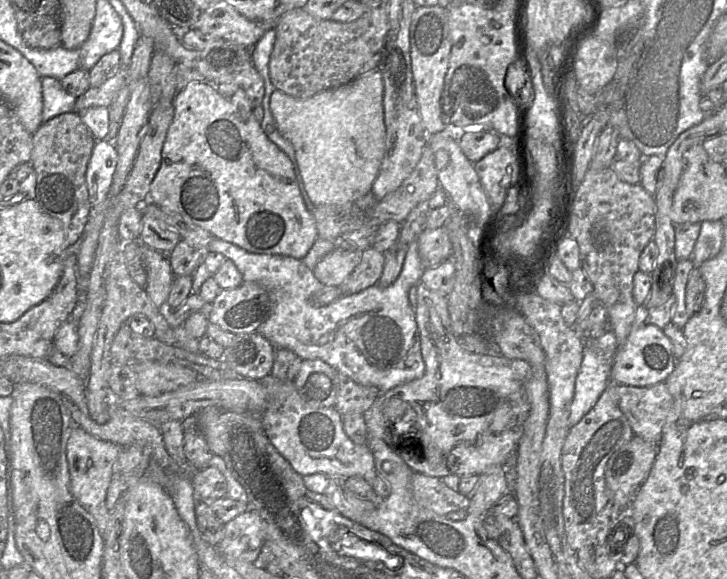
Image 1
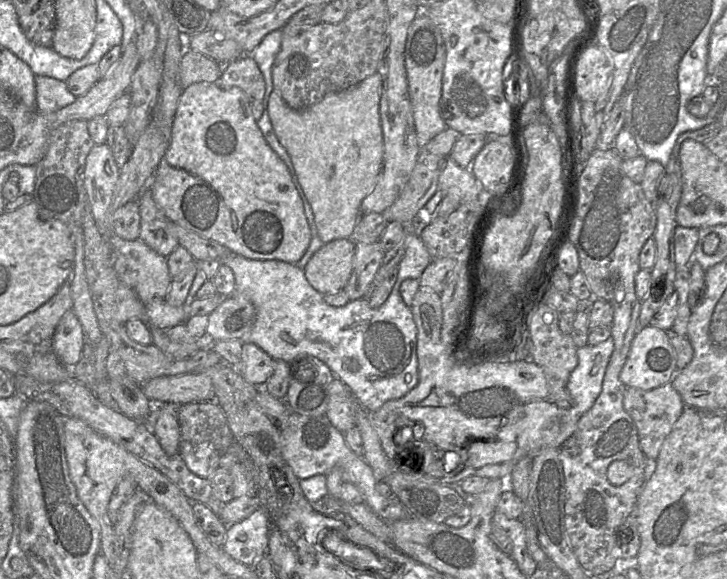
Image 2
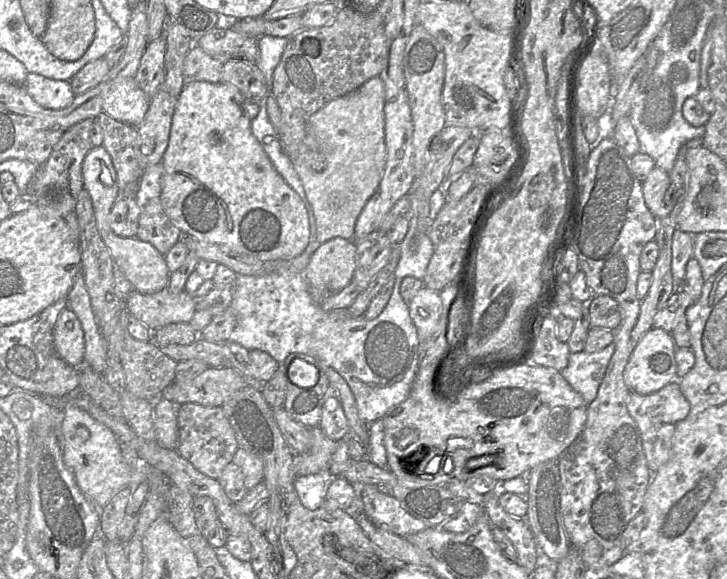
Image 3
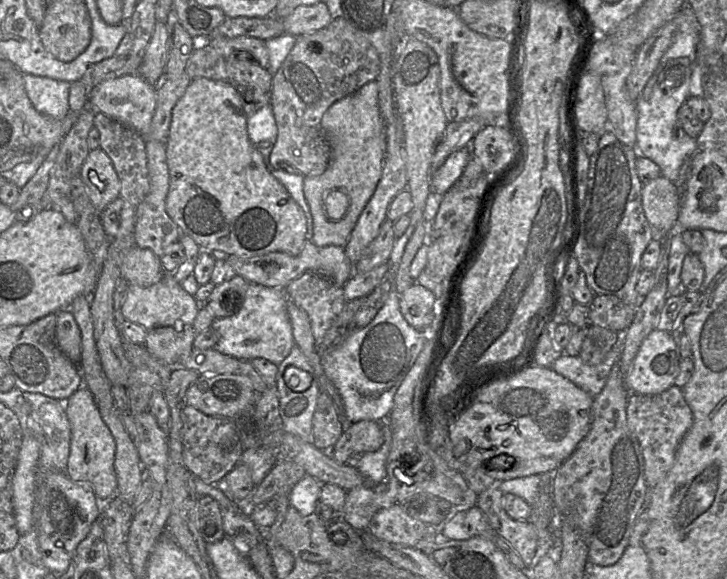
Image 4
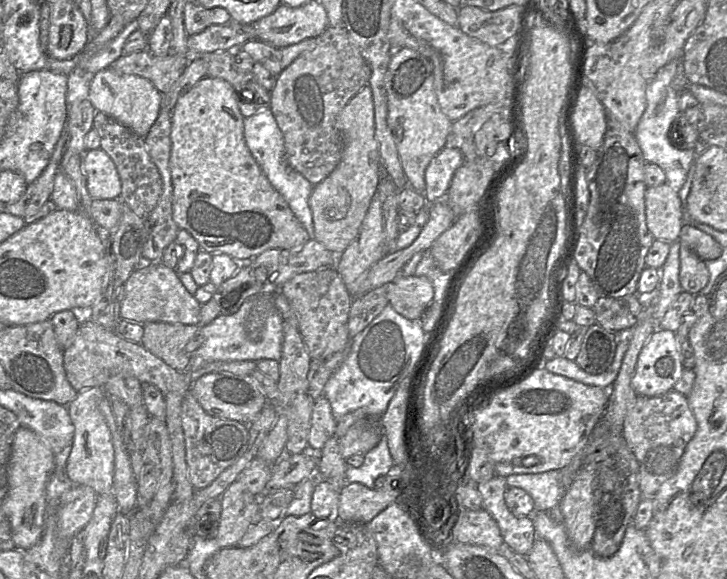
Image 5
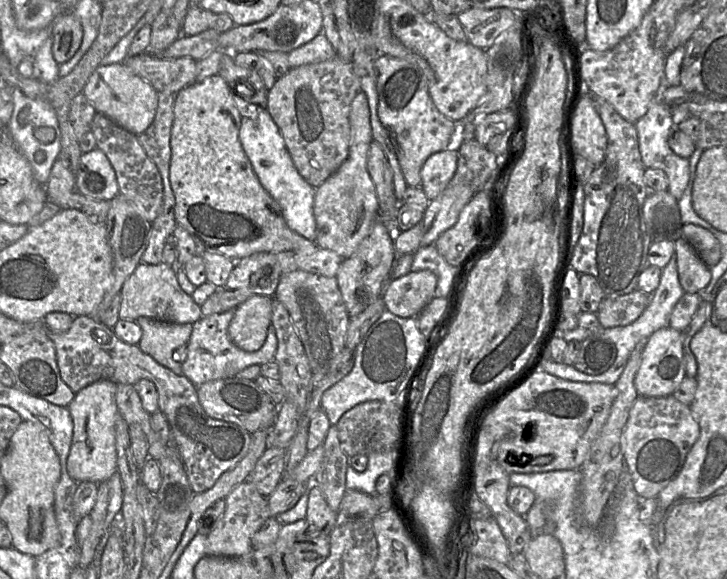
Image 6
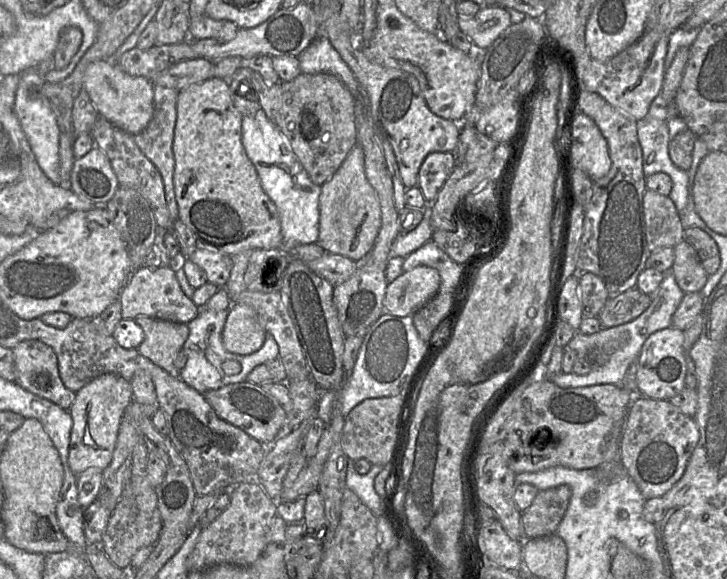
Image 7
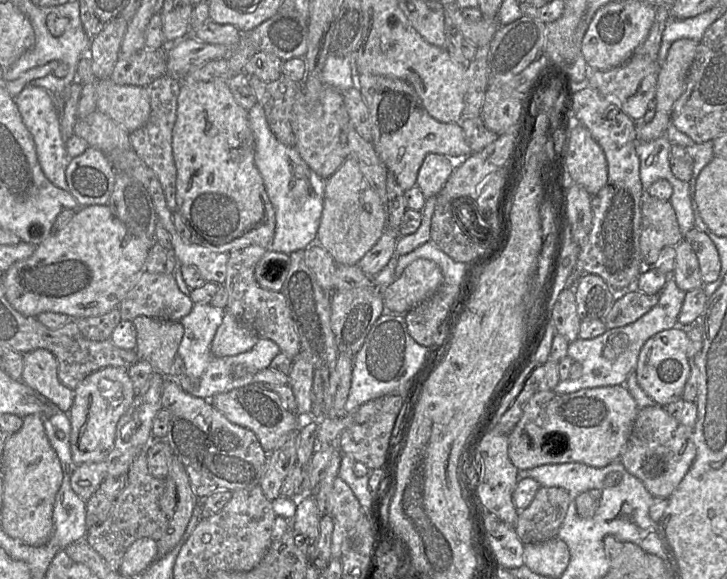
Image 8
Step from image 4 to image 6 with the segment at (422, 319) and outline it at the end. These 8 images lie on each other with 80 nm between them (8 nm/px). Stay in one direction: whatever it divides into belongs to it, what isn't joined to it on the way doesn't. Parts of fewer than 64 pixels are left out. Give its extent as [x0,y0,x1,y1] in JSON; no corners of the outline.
[382,270,438,317]

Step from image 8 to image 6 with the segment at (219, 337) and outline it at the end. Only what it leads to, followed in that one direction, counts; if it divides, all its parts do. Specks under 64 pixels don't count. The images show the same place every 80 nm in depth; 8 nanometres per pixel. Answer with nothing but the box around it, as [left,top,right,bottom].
[228,295,273,352]

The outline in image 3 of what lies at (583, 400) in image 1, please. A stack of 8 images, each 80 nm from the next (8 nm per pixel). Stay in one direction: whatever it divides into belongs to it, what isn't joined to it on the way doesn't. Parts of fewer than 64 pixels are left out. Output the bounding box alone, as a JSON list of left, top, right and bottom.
[561,342,615,404]

